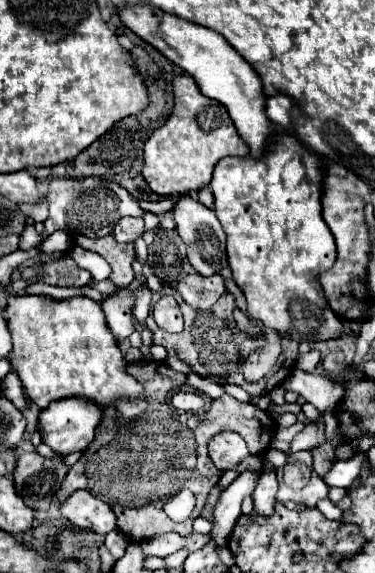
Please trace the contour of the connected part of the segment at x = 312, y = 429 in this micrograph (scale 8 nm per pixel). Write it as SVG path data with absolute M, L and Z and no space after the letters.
M308 422L306 428L292 440L292 450L290 454L294 452L300 452L300 450L312 450L312 448L318 448L326 442L326 434L324 434L324 424L316 424L316 422Z

